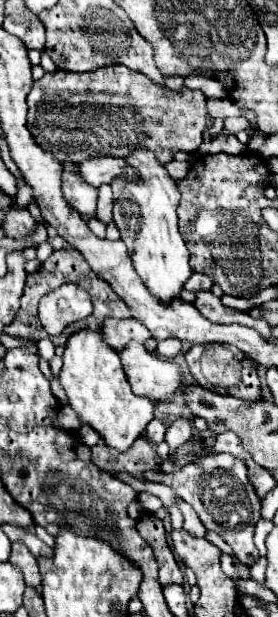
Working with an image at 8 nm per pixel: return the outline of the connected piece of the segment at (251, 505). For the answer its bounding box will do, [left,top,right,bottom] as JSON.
[145,454,261,566]

